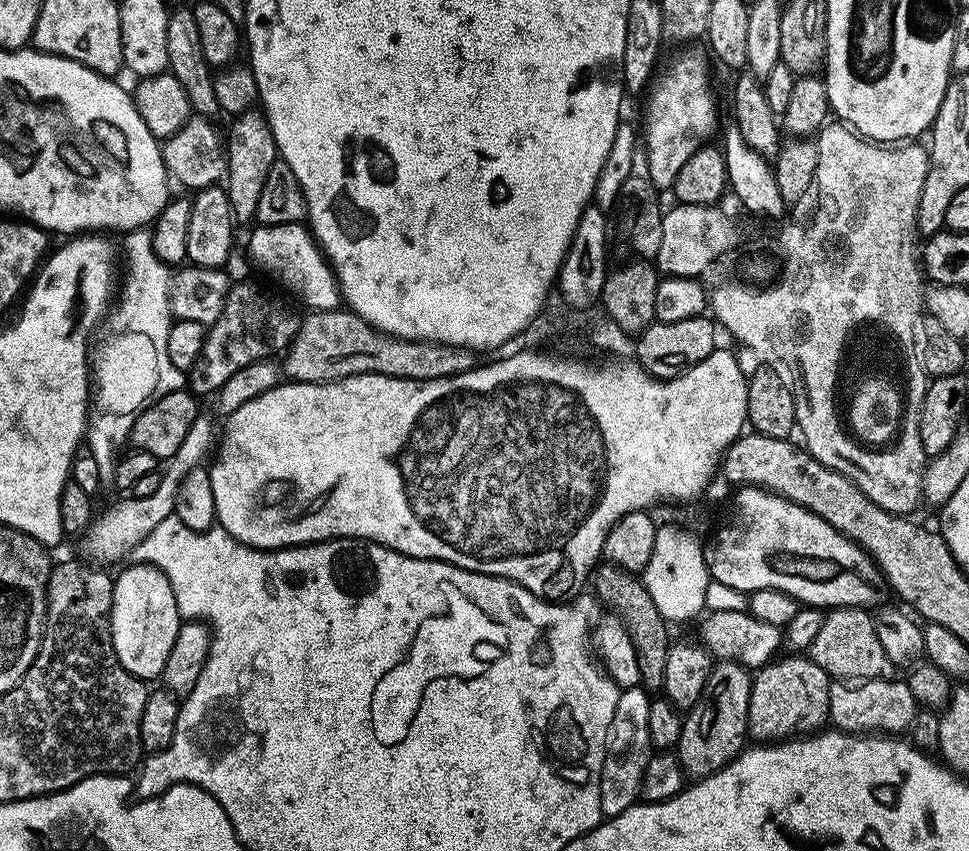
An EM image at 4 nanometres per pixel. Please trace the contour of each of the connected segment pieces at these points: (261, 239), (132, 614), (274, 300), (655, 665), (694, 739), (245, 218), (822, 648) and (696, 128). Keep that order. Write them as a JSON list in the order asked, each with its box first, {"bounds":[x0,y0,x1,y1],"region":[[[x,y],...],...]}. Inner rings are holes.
[{"bounds":[250,225,342,312],"region":[[[259,225],[255,228],[250,238],[250,256],[266,273],[278,278],[294,295],[300,297],[309,311],[332,312],[341,307],[342,293],[336,273],[305,225]]]},{"bounds":[112,563,182,682],"region":[[[133,563],[133,568],[128,568],[119,577],[115,577],[114,606],[112,607],[112,637],[118,658],[122,666],[130,674],[145,682],[159,681],[164,675],[166,664],[170,659],[175,640],[179,636],[182,621],[178,610],[178,598],[174,598],[174,586],[170,586],[170,578],[162,574],[152,564]]]},{"bounds":[190,284,302,397],"region":[[[244,284],[233,287],[228,295],[228,305],[224,308],[224,317],[211,325],[207,333],[204,353],[200,356],[198,368],[190,376],[190,384],[195,395],[215,397],[239,371],[256,361],[267,361],[275,357],[275,352],[283,353],[291,349],[300,332],[302,316],[299,316],[288,304],[283,304],[276,296],[264,297],[258,285]]]},{"bounds":[590,563,672,694],"region":[[[610,563],[597,567],[590,578],[590,586],[594,588],[599,600],[613,608],[613,615],[626,626],[631,644],[634,646],[635,657],[638,658],[639,676],[644,690],[650,694],[659,693],[665,682],[672,638],[668,632],[668,622],[658,610],[648,588],[637,575],[624,572],[620,567],[614,567]]]},{"bounds":[678,662,753,782],"region":[[[720,662],[713,667],[701,697],[684,720],[678,755],[685,777],[696,782],[710,778],[728,764],[734,763],[745,751],[750,740],[748,719],[753,679],[753,673],[741,664]]]},{"bounds":[226,110,278,226],"region":[[[251,110],[239,117],[233,124],[236,125],[232,128],[232,137],[229,135],[226,140],[228,150],[226,191],[237,225],[244,226],[256,220],[262,189],[266,187],[266,178],[269,177],[270,170],[274,170],[278,159],[278,149],[272,128],[263,111]]]},{"bounds":[810,608,898,682],"region":[[[837,608],[829,611],[818,638],[814,638],[812,643],[810,659],[822,666],[822,670],[826,670],[826,674],[836,682],[890,680],[898,672],[878,638],[873,613],[862,608]]]},{"bounds":[642,52,722,189],"region":[[[688,52],[673,62],[668,68],[655,77],[650,88],[648,100],[648,121],[642,124],[642,144],[647,149],[650,164],[650,176],[656,189],[675,189],[678,174],[682,174],[682,166],[690,162],[690,158],[709,143],[712,135],[719,133],[722,128],[720,112],[716,109],[716,96],[712,93],[712,80],[708,77],[708,60],[700,52]]]}]

